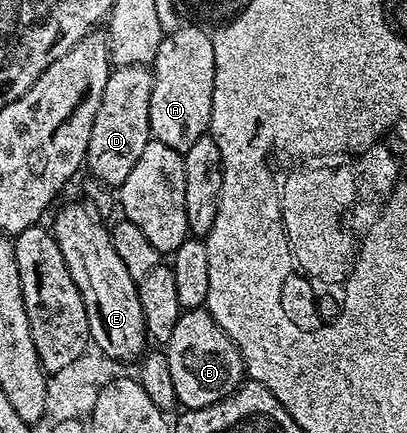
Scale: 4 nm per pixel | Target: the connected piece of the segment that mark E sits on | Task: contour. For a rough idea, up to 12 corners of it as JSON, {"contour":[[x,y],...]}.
{"contour":[[84,204],[51,224],[87,311],[116,361],[147,349],[138,282]]}

